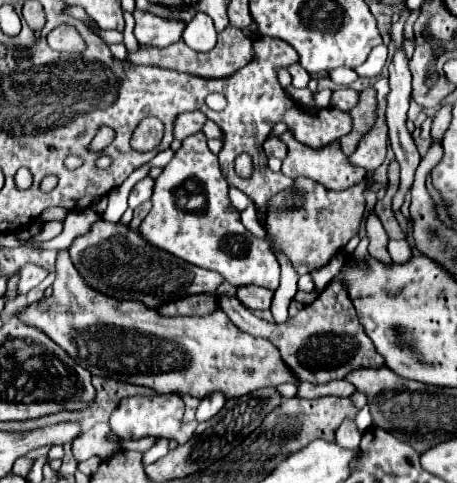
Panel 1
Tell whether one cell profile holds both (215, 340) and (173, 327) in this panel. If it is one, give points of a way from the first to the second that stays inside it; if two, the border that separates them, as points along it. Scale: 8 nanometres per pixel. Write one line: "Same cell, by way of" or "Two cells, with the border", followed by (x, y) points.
Same cell, by way of (204, 349), (192, 344)

